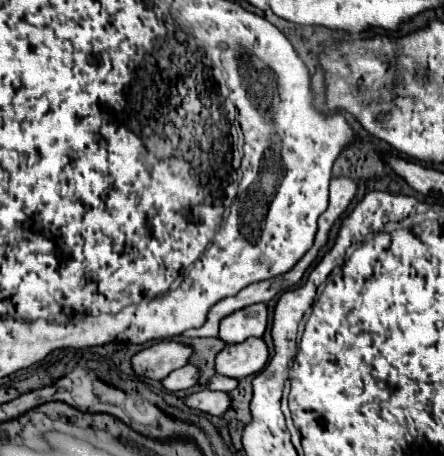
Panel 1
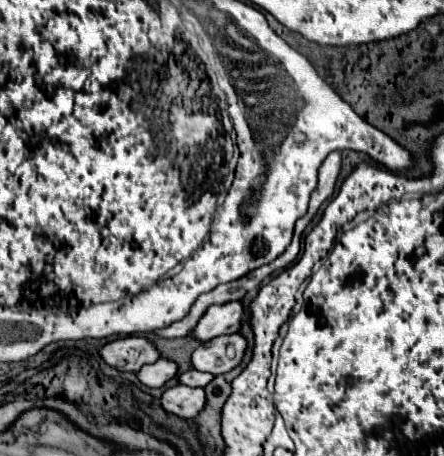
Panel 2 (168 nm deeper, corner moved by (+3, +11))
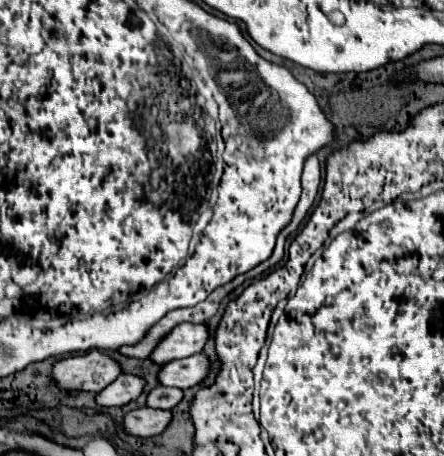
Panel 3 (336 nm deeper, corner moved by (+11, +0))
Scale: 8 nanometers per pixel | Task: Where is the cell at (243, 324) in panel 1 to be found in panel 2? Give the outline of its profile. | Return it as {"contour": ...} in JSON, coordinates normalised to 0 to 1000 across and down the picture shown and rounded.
{"contour":[[[520,660],[502,669],[475,669],[444,717],[435,721],[435,735],[453,748],[471,748],[493,735],[516,735],[516,730],[538,730],[543,708],[547,708],[547,664],[543,660]]]}

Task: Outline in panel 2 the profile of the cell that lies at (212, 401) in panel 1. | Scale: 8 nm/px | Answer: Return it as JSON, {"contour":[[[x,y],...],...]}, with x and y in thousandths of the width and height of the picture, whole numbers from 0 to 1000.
{"contour":[[[394,844],[363,866],[367,897],[390,906],[390,910],[417,914],[417,919],[444,914],[448,901],[462,893],[462,884],[466,884],[466,871],[462,871],[457,849]]]}

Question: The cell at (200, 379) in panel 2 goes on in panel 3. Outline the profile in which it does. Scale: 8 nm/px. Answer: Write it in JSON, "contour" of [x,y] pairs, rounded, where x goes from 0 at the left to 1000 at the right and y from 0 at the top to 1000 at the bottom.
{"contour":[[[354,846],[336,860],[331,868],[331,890],[336,895],[358,895],[358,899],[385,899],[390,890],[399,890],[412,873],[412,860],[399,851],[372,851],[372,846]]]}

